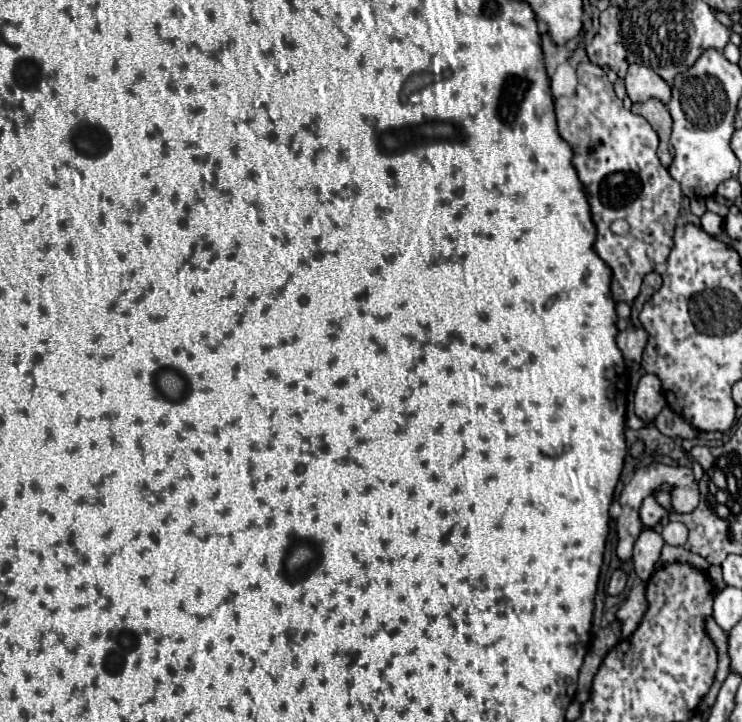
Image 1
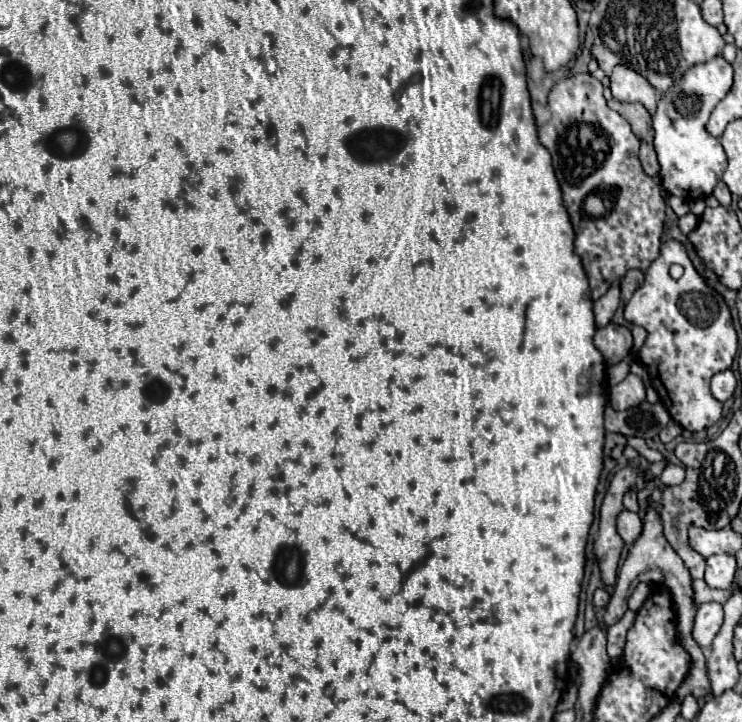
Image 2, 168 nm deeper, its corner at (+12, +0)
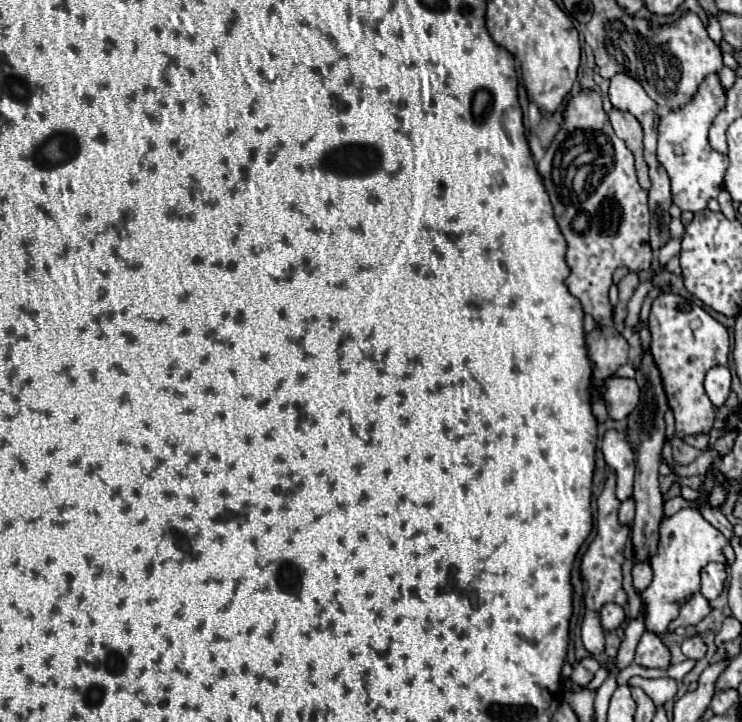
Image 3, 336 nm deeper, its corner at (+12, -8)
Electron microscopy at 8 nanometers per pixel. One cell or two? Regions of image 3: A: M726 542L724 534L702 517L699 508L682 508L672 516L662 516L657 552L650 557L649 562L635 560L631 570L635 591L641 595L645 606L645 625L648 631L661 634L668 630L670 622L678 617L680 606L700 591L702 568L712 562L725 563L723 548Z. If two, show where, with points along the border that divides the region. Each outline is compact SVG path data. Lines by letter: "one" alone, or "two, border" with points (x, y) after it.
A: two, border (649, 562), (648, 564), (652, 571), (651, 580), (641, 591), (641, 594)

